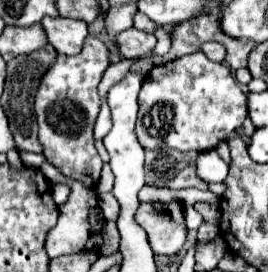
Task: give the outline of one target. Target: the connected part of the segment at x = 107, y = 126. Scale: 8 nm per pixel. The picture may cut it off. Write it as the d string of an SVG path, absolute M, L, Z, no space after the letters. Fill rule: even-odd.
M107 99L101 100L100 113L97 117L94 126L94 138L101 139L105 137L112 128L112 119L110 107L107 104Z

